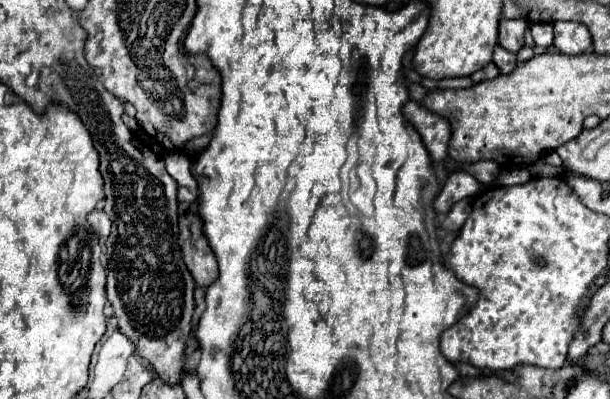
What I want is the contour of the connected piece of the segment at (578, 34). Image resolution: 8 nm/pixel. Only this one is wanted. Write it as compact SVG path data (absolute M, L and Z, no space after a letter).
M557 21L555 23L555 47L569 55L585 53L591 47L591 33L583 23Z

